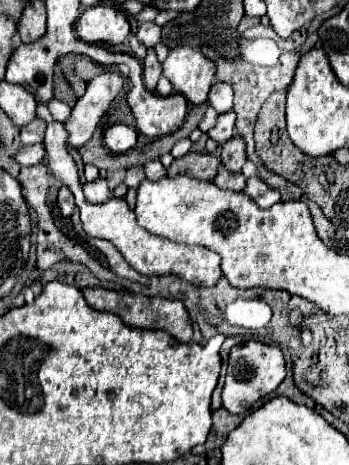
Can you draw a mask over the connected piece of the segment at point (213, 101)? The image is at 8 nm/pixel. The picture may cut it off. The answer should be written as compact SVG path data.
M215 82L209 92L209 104L217 110L217 114L229 112L233 108L233 88L225 82Z

